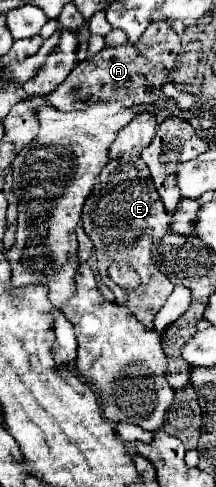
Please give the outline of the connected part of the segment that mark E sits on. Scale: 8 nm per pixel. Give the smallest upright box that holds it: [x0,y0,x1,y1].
[82,113,174,329]

